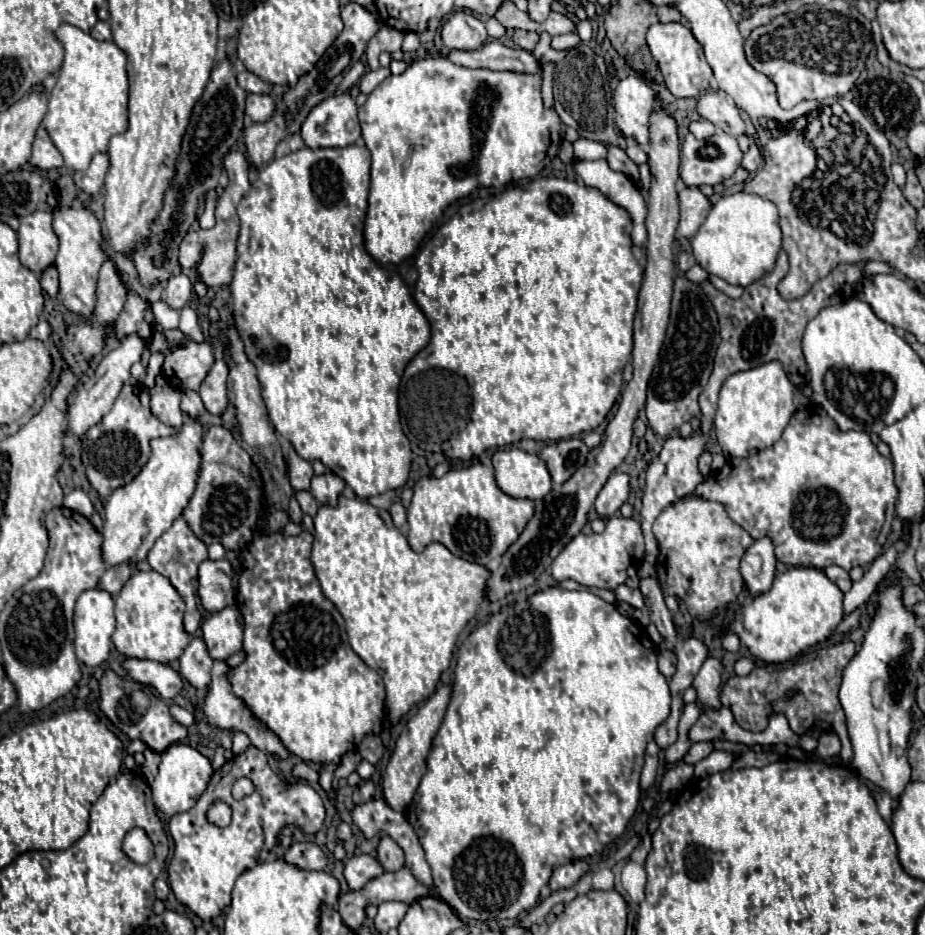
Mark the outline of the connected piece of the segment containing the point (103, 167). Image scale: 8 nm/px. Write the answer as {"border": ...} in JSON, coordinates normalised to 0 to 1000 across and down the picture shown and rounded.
{"border":[[[104,165],[93,182],[80,184],[80,195],[89,205],[102,210],[110,203],[115,184],[117,184],[117,165]]]}

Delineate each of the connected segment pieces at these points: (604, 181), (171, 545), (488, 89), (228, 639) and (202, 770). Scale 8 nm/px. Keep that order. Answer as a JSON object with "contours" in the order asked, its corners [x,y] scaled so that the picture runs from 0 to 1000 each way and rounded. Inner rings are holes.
{"contours":[[[[625,171],[623,173],[623,186],[631,193],[634,199],[646,201],[651,207],[655,207],[664,218],[679,225],[685,237],[683,246],[683,259],[688,263],[698,261],[698,216],[694,212],[692,201],[672,184],[659,182],[655,171]]],[[[195,552],[162,586],[160,590],[160,603],[173,612],[175,616],[179,616],[186,627],[197,635],[199,644],[201,644],[201,657],[199,657],[199,672],[203,678],[210,678],[216,672],[218,665],[218,648],[216,648],[216,640],[214,640],[214,603],[221,601],[225,597],[225,586],[218,578],[214,578],[210,573],[210,569],[205,567],[203,558]]],[[[458,62],[458,64],[448,64],[435,79],[430,81],[419,81],[396,107],[396,111],[387,118],[387,128],[391,135],[391,148],[396,152],[396,158],[402,165],[402,197],[400,197],[400,212],[398,212],[398,229],[396,229],[396,244],[394,244],[394,252],[396,252],[396,267],[406,276],[406,280],[411,282],[419,282],[419,280],[435,280],[437,276],[441,276],[454,261],[454,257],[461,252],[461,248],[467,244],[467,240],[471,237],[471,233],[493,214],[510,207],[517,199],[545,199],[551,197],[556,193],[562,190],[575,190],[582,184],[586,184],[586,180],[603,165],[605,158],[605,137],[608,130],[601,122],[599,116],[588,116],[586,109],[586,101],[584,101],[584,92],[586,92],[586,81],[584,79],[569,79],[569,77],[538,77],[538,75],[528,75],[528,73],[502,73],[502,71],[493,71],[489,68],[484,62]],[[443,154],[454,154],[454,160],[448,160],[445,169],[443,169],[443,178],[435,180],[437,169],[441,167],[441,156]]],[[[246,648],[218,665],[218,684],[229,706],[244,706],[262,695],[262,659],[255,648]]],[[[188,796],[182,802],[175,804],[175,815],[171,821],[171,828],[164,836],[164,856],[173,868],[179,873],[188,873],[195,868],[201,868],[210,862],[210,858],[216,853],[216,849],[223,845],[227,830],[229,830],[229,819],[223,809],[218,809],[214,802],[201,796]]]]}

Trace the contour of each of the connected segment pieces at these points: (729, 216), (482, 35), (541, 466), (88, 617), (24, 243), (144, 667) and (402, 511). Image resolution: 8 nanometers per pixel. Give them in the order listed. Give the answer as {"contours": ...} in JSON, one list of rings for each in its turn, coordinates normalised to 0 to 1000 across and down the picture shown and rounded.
{"contours":[[[[798,205],[781,210],[746,259],[752,280],[765,293],[781,297],[787,304],[809,306],[815,297],[824,297],[824,293],[837,284],[843,270],[845,248],[841,242],[841,225],[832,214],[817,207]]],[[[491,13],[478,28],[478,45],[486,53],[515,53],[525,45],[525,28],[508,13]]],[[[562,479],[536,481],[532,488],[532,496],[536,503],[536,516],[547,524],[547,528],[556,528],[556,533],[588,533],[597,524],[597,511],[590,503],[590,496],[582,486],[571,486]]],[[[110,629],[91,631],[82,642],[80,674],[82,674],[80,691],[82,691],[84,706],[93,712],[110,710],[119,699],[117,689],[121,689],[121,676],[123,676],[123,640],[121,640],[121,635]]],[[[37,227],[22,233],[19,244],[22,280],[43,295],[52,284],[58,282],[63,270],[63,255],[56,246],[54,227]]],[[[134,702],[134,714],[147,729],[164,734],[175,747],[188,747],[199,734],[197,723],[182,710]]],[[[426,537],[422,541],[422,550],[424,550],[424,556],[426,556],[428,565],[435,565],[439,560],[439,543],[432,537]]]]}

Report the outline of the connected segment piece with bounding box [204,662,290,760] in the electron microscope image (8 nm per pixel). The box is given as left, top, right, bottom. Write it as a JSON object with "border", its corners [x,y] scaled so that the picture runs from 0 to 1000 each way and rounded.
{"border":[[[231,708],[227,738],[225,738],[225,744],[221,749],[221,766],[223,766],[225,776],[236,779],[236,781],[264,783],[270,789],[270,796],[275,800],[279,800],[283,804],[290,804],[290,806],[301,806],[305,813],[311,811],[314,804],[305,798],[305,794],[301,791],[301,787],[296,783],[292,783],[283,772],[279,772],[279,768],[275,768],[275,764],[268,759],[268,755],[257,744],[253,744],[251,734],[249,734],[249,727],[246,727],[246,719],[249,719],[249,712],[244,708]]]}

